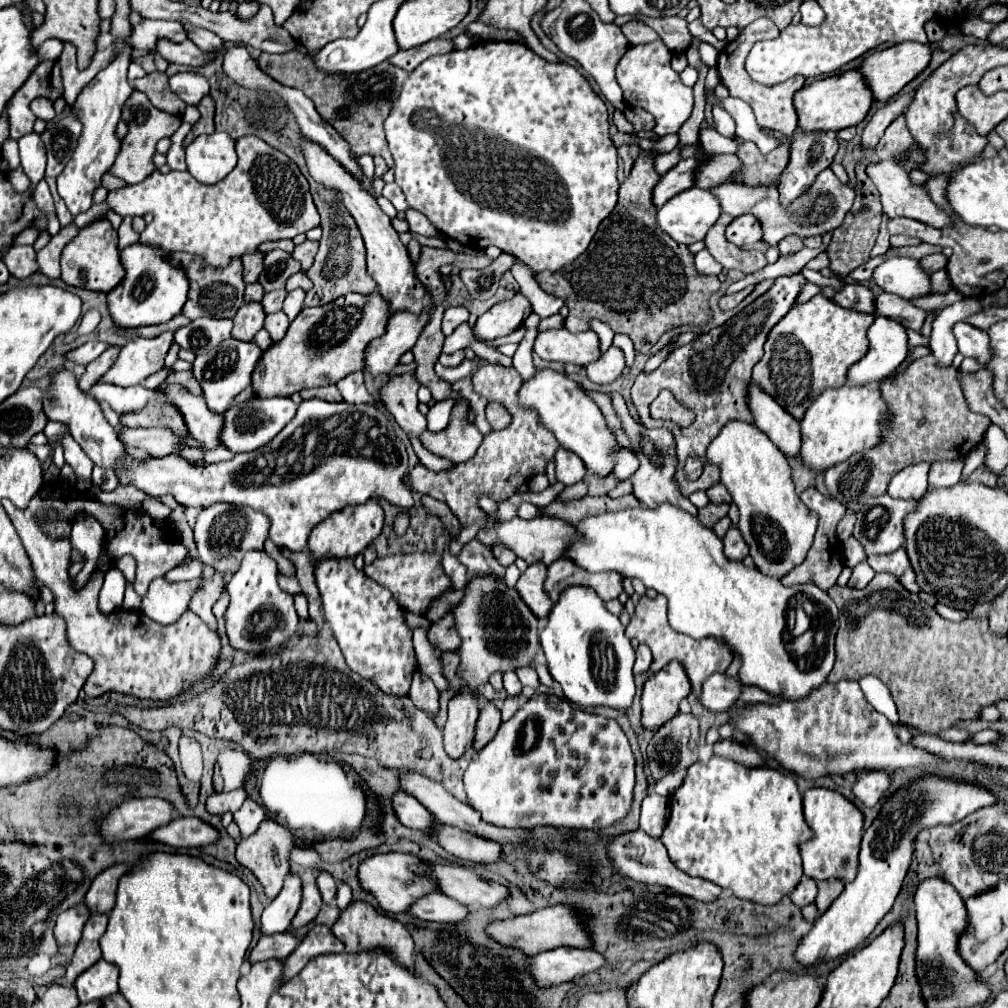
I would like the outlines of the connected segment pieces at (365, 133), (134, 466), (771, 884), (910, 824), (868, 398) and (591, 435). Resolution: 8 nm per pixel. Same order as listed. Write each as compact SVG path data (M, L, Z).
M290 50L284 54L262 52L258 58L258 64L268 76L278 80L280 84L300 88L314 102L318 114L330 126L334 126L334 130L344 140L348 140L354 158L360 158L364 154L382 156L386 164L392 166L392 154L388 150L382 124L388 116L392 102L400 94L402 82L408 78L406 70L390 62L384 62L384 64L378 64L376 68L370 68L368 72L360 72L360 76L328 76L326 72L320 72L312 64L312 60L308 60L296 50Z
M320 398L302 400L296 416L280 430L280 434L270 440L270 444L252 452L236 454L232 460L194 466L188 460L172 454L146 462L134 460L128 462L128 468L128 472L116 470L120 484L134 484L150 496L172 494L182 506L208 506L214 502L226 502L264 512L270 520L272 542L294 552L306 548L310 532L320 520L348 505L363 504L370 498L390 500L402 508L410 508L414 504L412 492L402 484L402 476L408 472L406 446L396 436L390 420L372 404L326 402Z
M712 756L708 762L696 762L688 768L682 786L672 794L670 810L670 820L660 840L668 848L670 860L690 876L712 880L720 888L728 888L734 896L758 904L776 904L804 876L798 844L810 840L812 830L804 822L802 796L794 778L780 770L768 766L744 768L734 760Z
M938 776L916 780L910 788L898 790L894 796L890 796L882 806L880 816L872 822L862 838L856 878L848 882L844 892L832 902L832 906L814 920L810 932L802 936L794 952L794 960L802 966L814 966L836 960L858 948L872 934L882 916L892 908L910 866L916 834L922 828L932 828L936 824L954 824L974 810L990 806L994 802L996 798L986 788L960 784Z
M842 386L836 390L824 390L812 406L806 410L804 418L800 420L800 432L802 432L802 446L800 446L800 460L806 468L814 472L824 472L852 456L854 452L860 452L864 448L870 448L872 444L880 442L880 418L886 412L884 400L880 396L878 388L872 386Z
M552 368L536 370L536 374L530 380L524 380L522 388L518 390L518 398L520 406L538 412L540 424L544 424L554 434L554 438L562 448L578 454L588 470L596 472L598 476L606 476L608 472L614 470L610 452L618 444L616 438L608 430L598 404L592 398L588 398L578 388L578 384L570 380L564 372L556 372Z

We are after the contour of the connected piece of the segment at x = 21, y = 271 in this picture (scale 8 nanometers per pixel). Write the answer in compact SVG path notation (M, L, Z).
M32 246L10 248L10 252L4 256L4 264L8 266L10 274L14 274L16 278L28 278L38 270L36 252Z

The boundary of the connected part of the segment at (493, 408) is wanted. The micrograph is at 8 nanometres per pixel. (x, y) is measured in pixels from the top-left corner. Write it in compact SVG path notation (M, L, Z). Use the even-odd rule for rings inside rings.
M488 402L488 406L486 406L486 418L488 418L488 422L490 422L490 426L494 430L506 428L510 424L510 416L508 416L506 408L500 406L498 402Z

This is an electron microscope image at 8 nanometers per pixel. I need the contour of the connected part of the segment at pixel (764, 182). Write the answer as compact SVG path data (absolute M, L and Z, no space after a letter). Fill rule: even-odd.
M766 130L766 132L776 136L776 140L780 142L780 146L774 148L770 154L760 154L754 142L734 136L740 142L736 156L740 156L742 166L738 172L732 174L730 178L732 182L746 186L772 186L778 182L780 174L784 172L790 160L790 140L776 130Z

